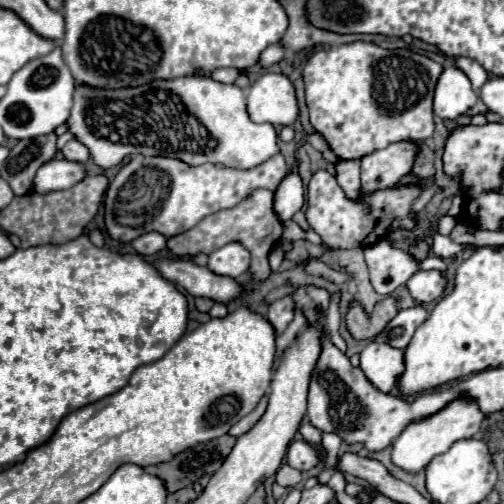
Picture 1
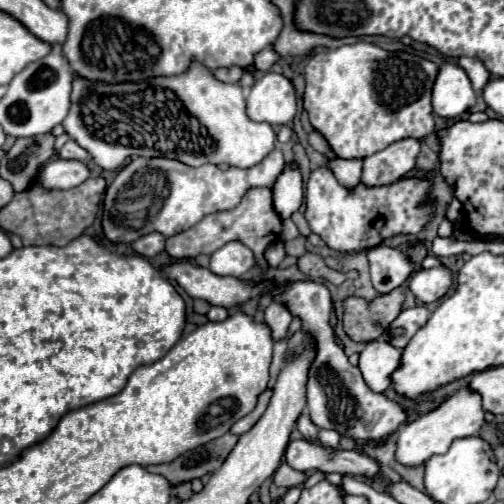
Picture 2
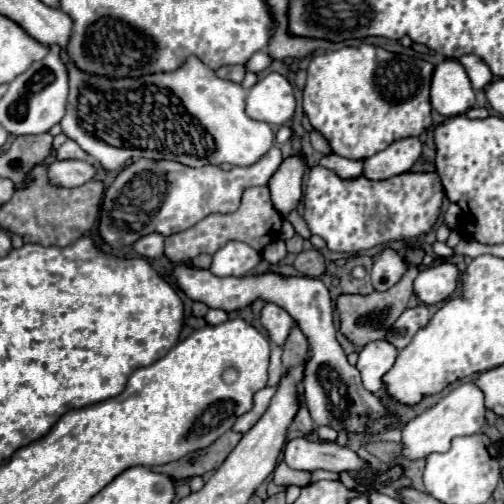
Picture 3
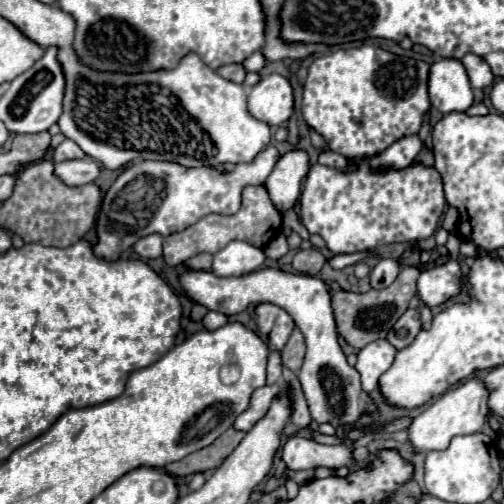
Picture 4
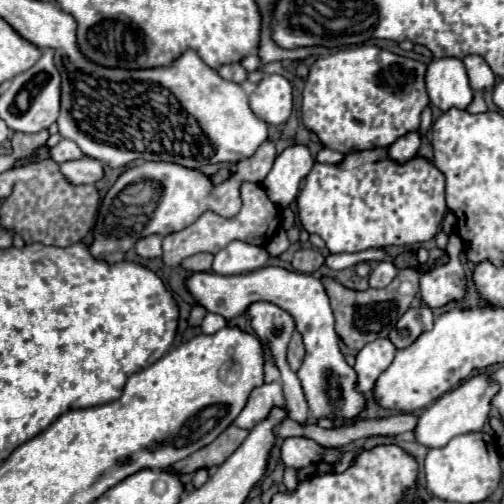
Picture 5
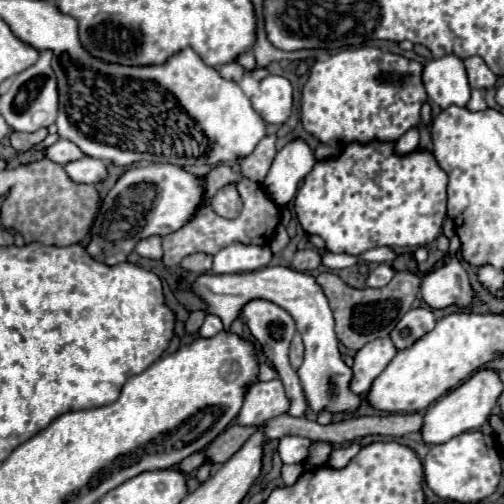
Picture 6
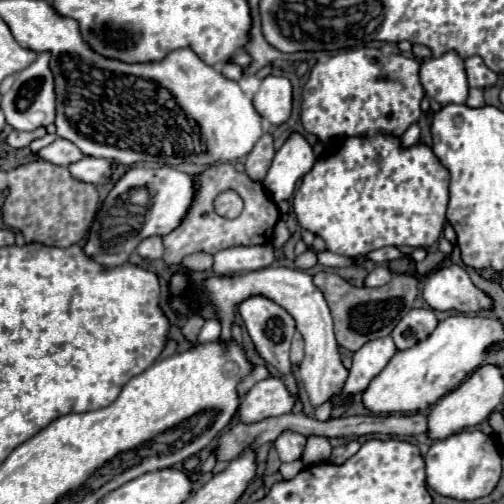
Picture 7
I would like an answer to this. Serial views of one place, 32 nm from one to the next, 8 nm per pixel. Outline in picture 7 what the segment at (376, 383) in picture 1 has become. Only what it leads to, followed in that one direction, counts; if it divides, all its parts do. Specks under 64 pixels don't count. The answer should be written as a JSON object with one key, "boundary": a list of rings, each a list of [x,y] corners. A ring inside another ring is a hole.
{"boundary":[[[392,336],[376,338],[364,344],[358,352],[352,356],[352,368],[348,374],[348,380],[340,392],[342,394],[360,394],[368,382],[382,372],[382,368],[388,364],[388,360],[396,354],[396,346]]]}

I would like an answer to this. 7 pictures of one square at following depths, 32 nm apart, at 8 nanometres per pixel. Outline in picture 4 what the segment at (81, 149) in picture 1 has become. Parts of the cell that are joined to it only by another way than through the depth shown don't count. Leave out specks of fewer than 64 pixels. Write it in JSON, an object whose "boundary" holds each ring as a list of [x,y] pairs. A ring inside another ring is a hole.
{"boundary":[[[64,140],[58,148],[54,148],[54,162],[64,162],[64,160],[74,160],[74,158],[84,158],[86,154],[80,150],[80,146],[72,140]]]}

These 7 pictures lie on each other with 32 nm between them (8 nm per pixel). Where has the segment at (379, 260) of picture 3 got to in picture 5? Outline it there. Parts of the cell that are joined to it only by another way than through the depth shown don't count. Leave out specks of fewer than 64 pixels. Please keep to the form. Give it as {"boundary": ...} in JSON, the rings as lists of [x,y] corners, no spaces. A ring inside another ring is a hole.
{"boundary":[[[378,262],[378,266],[370,272],[370,288],[386,288],[394,276],[396,276],[396,266],[392,262]]]}

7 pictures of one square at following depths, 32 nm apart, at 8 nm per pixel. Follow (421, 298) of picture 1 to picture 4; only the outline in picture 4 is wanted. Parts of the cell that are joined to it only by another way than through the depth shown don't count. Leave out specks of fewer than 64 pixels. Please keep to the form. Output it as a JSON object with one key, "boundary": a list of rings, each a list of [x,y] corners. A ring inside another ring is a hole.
{"boundary":[[[450,232],[448,244],[446,244],[446,248],[450,252],[450,260],[446,264],[432,266],[432,268],[420,272],[418,292],[420,292],[422,302],[430,308],[448,302],[450,298],[458,296],[462,290],[462,270],[460,270],[460,262],[458,262],[460,242],[462,242],[462,238],[458,236],[458,232]]]}

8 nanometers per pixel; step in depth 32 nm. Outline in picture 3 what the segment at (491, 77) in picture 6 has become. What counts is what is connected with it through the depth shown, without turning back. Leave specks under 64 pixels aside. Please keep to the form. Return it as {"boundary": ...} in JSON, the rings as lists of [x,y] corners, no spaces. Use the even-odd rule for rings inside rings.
{"boundary":[[[462,56],[460,64],[466,68],[466,74],[468,74],[474,90],[486,88],[492,82],[492,78],[494,78],[492,72],[490,72],[490,68],[478,56]]]}

